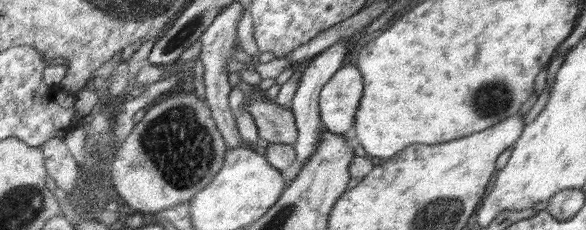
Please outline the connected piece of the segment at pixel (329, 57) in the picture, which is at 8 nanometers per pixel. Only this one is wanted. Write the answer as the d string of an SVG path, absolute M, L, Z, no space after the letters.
M342 37L332 44L331 47L328 47L326 50L320 52L318 56L315 56L312 62L303 70L296 94L288 106L295 116L297 139L293 144L296 160L282 172L284 178L287 180L287 186L295 179L295 176L300 172L304 163L307 163L308 158L312 156L312 153L316 150L317 144L321 141L322 124L319 116L319 96L322 87L334 76L335 72L338 72L338 70L342 68L342 62L344 62L347 48L348 37Z

